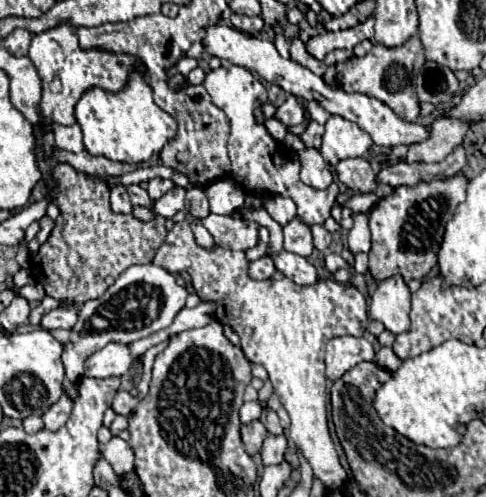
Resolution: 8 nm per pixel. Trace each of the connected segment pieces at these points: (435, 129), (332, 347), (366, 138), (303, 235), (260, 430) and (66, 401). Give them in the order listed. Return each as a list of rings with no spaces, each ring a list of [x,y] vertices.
[[[438,118],[430,126],[430,138],[422,144],[408,148],[406,162],[442,162],[456,146],[462,144],[466,130],[470,128],[464,120]]]
[[[342,336],[332,338],[326,346],[326,378],[338,380],[344,372],[364,360],[374,358],[374,348],[366,338]]]
[[[330,116],[326,122],[326,132],[322,136],[320,154],[326,160],[328,168],[336,166],[344,158],[360,158],[372,146],[372,138],[368,132],[360,130],[354,122]]]
[[[294,218],[284,226],[284,250],[300,256],[312,254],[312,234],[310,228],[304,226],[304,222],[300,222],[300,218]]]
[[[254,420],[254,422],[242,426],[242,442],[250,456],[262,448],[262,442],[266,436],[268,436],[268,430],[264,428],[264,424],[260,420]]]
[[[62,394],[62,398],[44,412],[44,416],[42,416],[44,428],[56,432],[58,428],[62,428],[66,424],[66,420],[70,418],[70,412],[72,412],[72,400],[66,394]]]

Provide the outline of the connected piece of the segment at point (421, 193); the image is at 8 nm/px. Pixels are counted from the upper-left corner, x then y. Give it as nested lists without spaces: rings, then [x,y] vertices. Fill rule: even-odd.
[[[452,176],[446,180],[420,182],[416,186],[398,186],[394,194],[382,198],[370,212],[372,228],[372,250],[368,270],[376,282],[386,280],[398,272],[408,280],[422,280],[432,274],[438,260],[438,250],[442,244],[446,222],[452,218],[456,206],[466,200],[464,176]],[[378,254],[378,260],[376,260]]]

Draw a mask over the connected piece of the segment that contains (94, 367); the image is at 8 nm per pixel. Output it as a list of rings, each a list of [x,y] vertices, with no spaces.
[[[110,342],[101,350],[92,354],[86,360],[86,376],[92,378],[110,378],[110,376],[124,376],[134,358],[130,348],[120,342]]]

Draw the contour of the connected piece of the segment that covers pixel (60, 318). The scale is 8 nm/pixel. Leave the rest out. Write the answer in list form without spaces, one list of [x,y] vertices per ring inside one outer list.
[[[60,306],[60,310],[52,310],[42,318],[42,328],[46,330],[66,329],[74,327],[78,319],[76,306]]]

